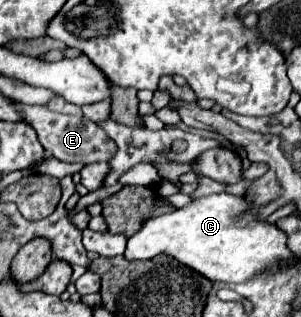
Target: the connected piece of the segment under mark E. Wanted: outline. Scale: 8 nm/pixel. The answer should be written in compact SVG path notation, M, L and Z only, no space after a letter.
M23 103L17 109L25 117L25 121L37 131L37 137L39 137L41 145L45 147L45 151L61 161L87 165L87 163L95 163L95 161L109 161L117 151L115 143L105 135L105 131L99 129L93 121L89 121L85 117L61 115L61 113L49 111L47 107L31 107L31 105L23 105Z

